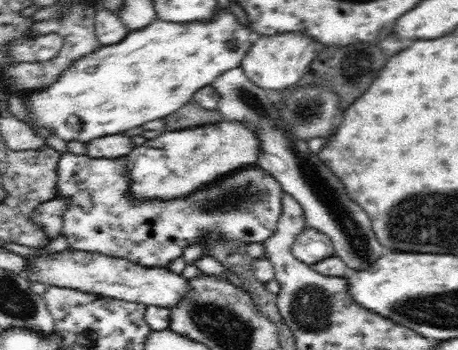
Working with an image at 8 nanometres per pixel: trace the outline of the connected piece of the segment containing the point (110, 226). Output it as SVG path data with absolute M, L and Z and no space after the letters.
M62 154L58 163L57 195L69 197L67 210L63 215L61 231L66 235L70 249L97 251L114 257L133 260L146 267L168 267L168 263L182 255L182 249L192 243L202 243L208 233L219 233L227 239L237 239L243 243L263 243L274 235L277 221L281 219L281 196L283 187L270 173L261 168L242 169L220 178L208 187L197 189L188 199L150 200L132 202L128 198L130 176L126 156L118 158L94 159L88 155Z

